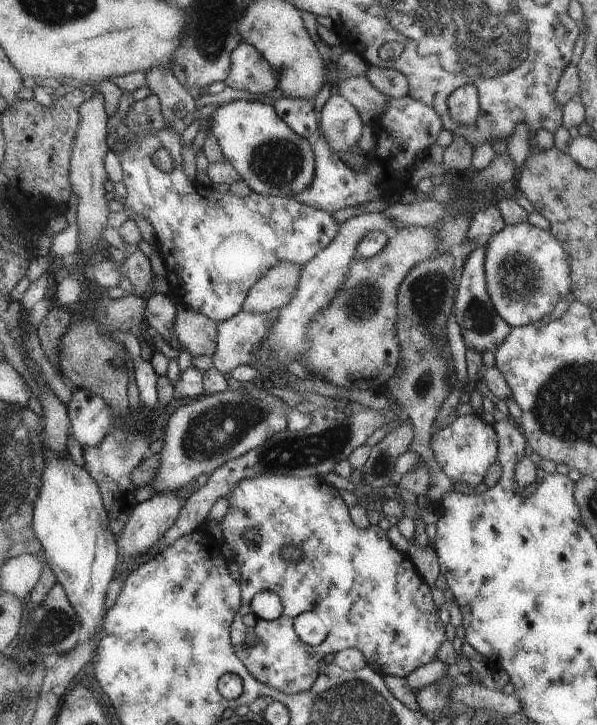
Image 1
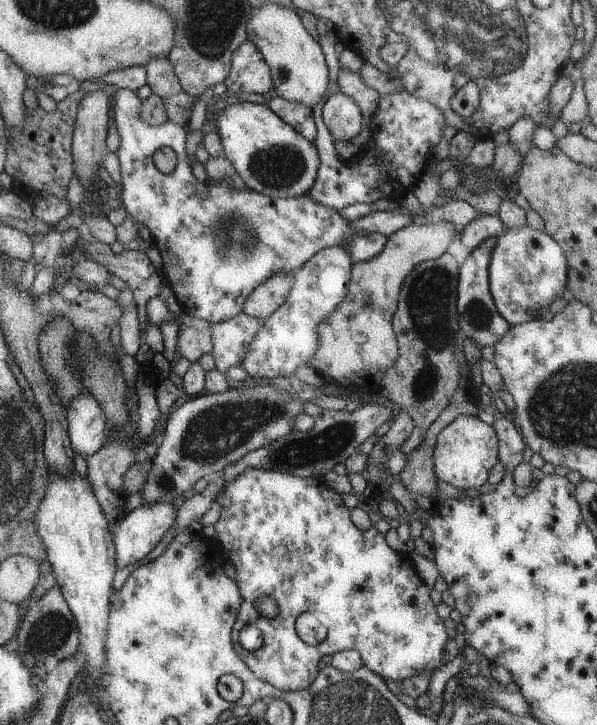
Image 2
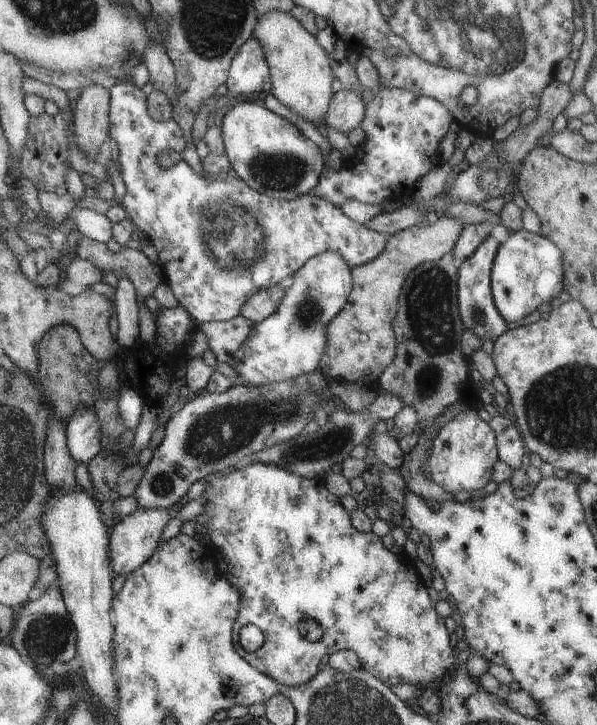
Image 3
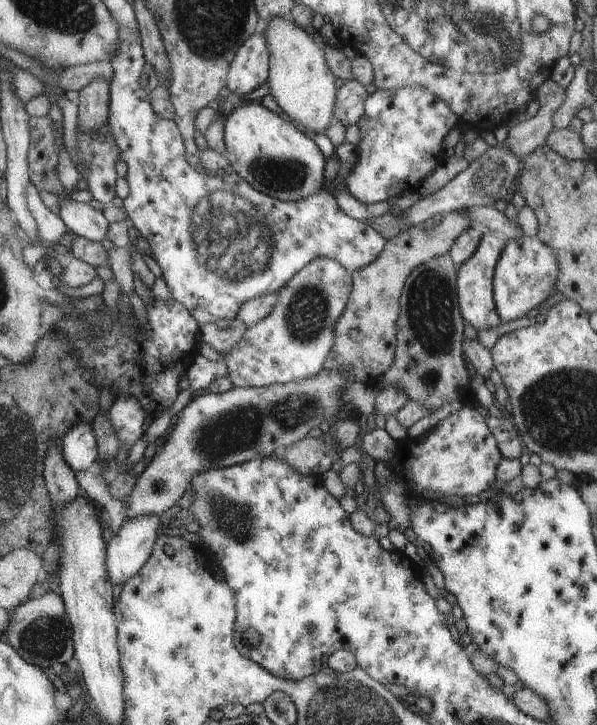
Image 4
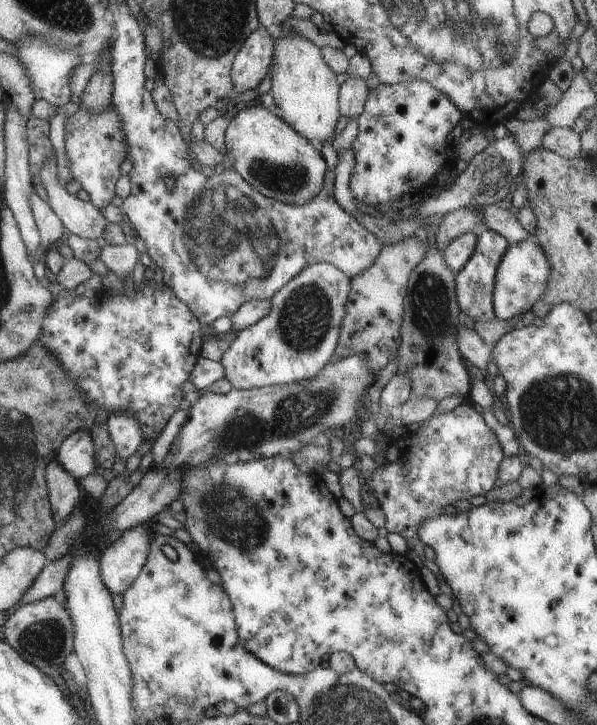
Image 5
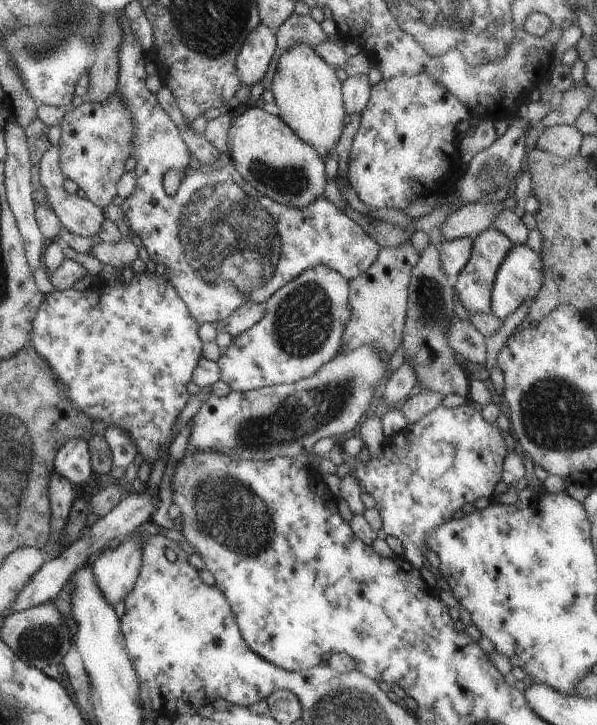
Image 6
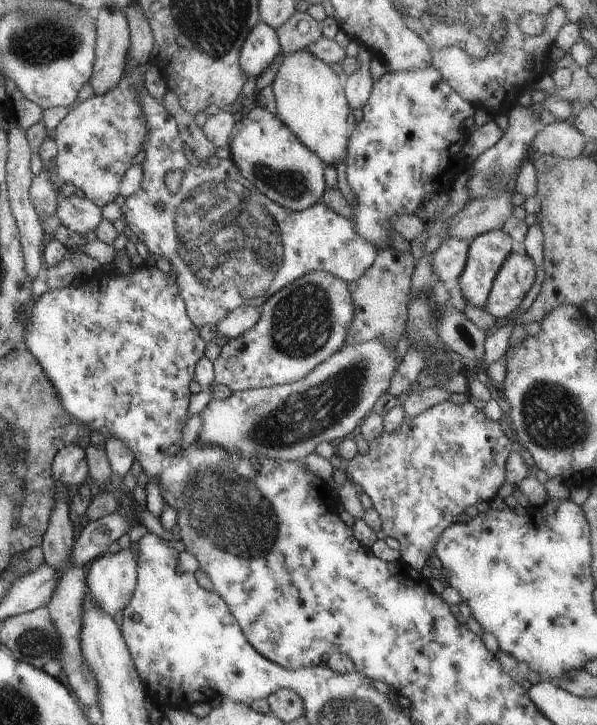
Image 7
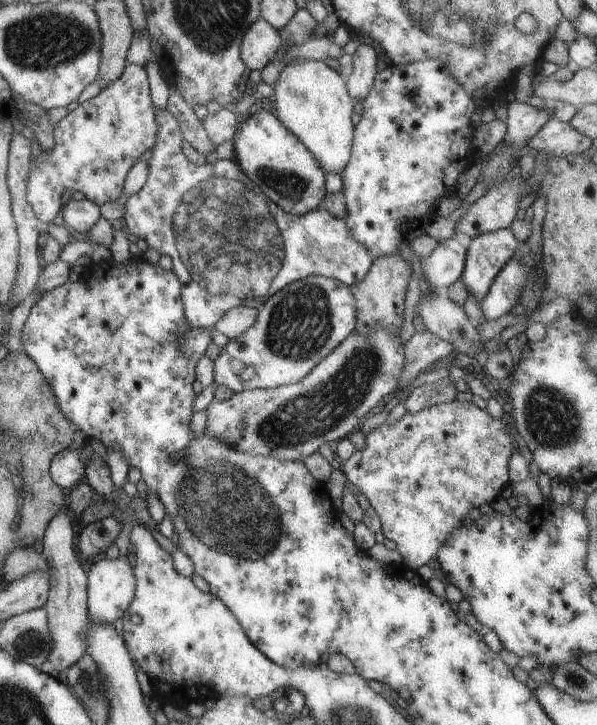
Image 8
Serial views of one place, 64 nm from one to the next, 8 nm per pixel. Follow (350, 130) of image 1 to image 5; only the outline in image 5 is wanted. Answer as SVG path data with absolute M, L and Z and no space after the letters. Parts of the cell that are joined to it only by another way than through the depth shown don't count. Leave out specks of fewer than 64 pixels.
M359 77L350 78L340 84L338 90L338 111L341 117L349 120L357 118L369 94L365 80Z

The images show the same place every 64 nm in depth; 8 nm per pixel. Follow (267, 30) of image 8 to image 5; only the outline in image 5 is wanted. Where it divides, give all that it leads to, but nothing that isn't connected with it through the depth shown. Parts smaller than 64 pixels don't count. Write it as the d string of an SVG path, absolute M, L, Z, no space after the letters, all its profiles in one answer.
M258 26L243 41L230 68L232 91L241 94L255 89L263 80L273 56L273 39L266 28Z

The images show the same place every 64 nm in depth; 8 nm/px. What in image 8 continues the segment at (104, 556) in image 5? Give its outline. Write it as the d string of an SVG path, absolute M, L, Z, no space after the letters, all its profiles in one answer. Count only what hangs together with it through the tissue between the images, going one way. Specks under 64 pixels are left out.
M118 555L113 559L101 558L94 562L86 572L86 610L89 622L99 621L112 624L116 618L121 618L133 598L134 588L135 577L126 556Z

